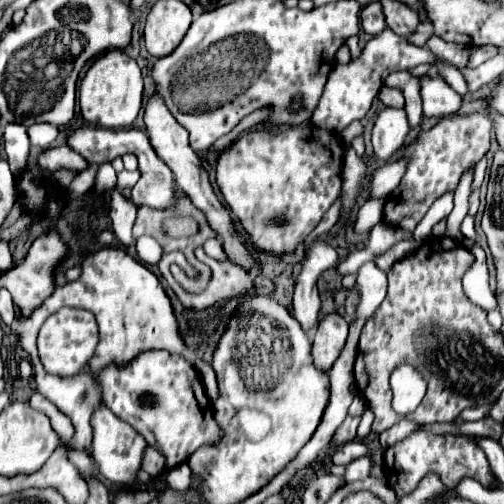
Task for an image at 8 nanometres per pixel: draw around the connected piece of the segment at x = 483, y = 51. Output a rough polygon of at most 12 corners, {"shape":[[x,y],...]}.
{"shape":[[496,46],[472,47],[470,68],[498,54]]}

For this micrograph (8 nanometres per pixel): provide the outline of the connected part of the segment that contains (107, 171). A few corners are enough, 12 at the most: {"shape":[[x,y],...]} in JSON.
{"shape":[[112,164],[98,170],[96,190],[104,192],[116,186],[116,170]]}

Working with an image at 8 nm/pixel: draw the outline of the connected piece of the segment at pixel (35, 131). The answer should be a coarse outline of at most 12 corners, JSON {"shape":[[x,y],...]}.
{"shape":[[32,124],[28,138],[32,146],[48,148],[58,130],[52,124]]}

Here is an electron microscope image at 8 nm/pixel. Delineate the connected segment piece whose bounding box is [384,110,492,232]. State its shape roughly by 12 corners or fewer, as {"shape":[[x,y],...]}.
{"shape":[[482,110],[416,144],[384,220],[412,232],[490,148]]}

